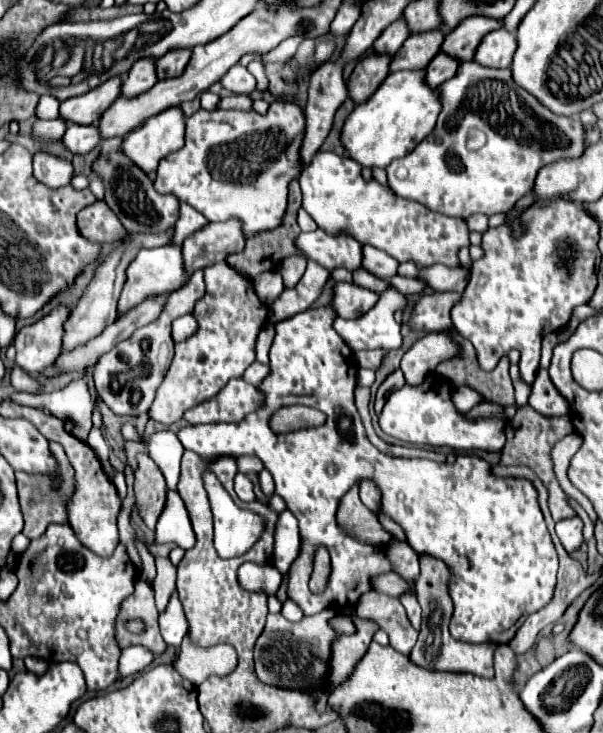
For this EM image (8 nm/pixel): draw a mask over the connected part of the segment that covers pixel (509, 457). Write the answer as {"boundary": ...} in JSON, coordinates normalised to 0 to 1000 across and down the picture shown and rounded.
{"boundary":[[[879,553],[872,555],[862,555],[856,561],[856,566],[849,569],[846,580],[842,580],[842,588],[846,588],[846,596],[839,599],[839,610],[833,613],[833,623],[829,623],[829,634],[872,634],[879,637],[892,653],[902,659],[902,664],[909,667],[909,692],[912,692],[912,700],[919,705],[919,711],[932,711],[932,708],[945,708],[952,705],[952,694],[945,694],[945,689],[939,686],[939,678],[919,651],[919,643],[915,643],[915,629],[912,629],[912,613],[922,602],[929,602],[932,596],[945,593],[952,585],[945,580],[945,569],[899,569],[896,563],[889,563],[886,558],[879,558]]]}

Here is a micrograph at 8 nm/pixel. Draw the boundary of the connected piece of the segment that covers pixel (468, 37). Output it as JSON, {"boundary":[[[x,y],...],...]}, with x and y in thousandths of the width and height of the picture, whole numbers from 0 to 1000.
{"boundary":[[[773,23],[773,29],[766,29],[766,34],[760,34],[760,40],[753,40],[750,45],[743,45],[736,50],[733,72],[760,80],[763,86],[783,83],[793,56],[806,45],[826,40],[829,34],[833,34],[833,29],[813,29],[813,23]]]}

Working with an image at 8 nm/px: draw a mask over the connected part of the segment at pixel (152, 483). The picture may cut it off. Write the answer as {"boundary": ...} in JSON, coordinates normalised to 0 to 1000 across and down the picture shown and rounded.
{"boundary":[[[229,621],[229,640],[222,643],[222,673],[226,692],[239,716],[255,724],[259,711],[275,692],[275,659],[262,634],[245,621]]]}

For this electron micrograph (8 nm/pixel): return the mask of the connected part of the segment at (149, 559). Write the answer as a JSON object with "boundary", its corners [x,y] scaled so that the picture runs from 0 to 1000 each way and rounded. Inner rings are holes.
{"boundary":[[[226,738],[226,744],[229,744],[229,752],[232,752],[232,760],[235,760],[235,790],[239,793],[252,793],[255,790],[255,784],[259,784],[259,774],[255,774],[255,760],[249,757],[249,752],[232,741],[232,738]]]}

